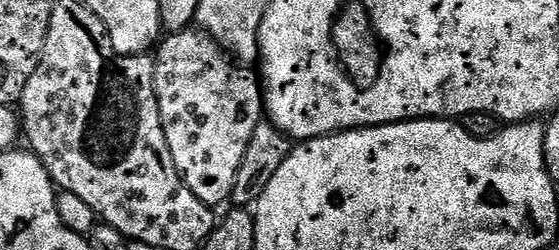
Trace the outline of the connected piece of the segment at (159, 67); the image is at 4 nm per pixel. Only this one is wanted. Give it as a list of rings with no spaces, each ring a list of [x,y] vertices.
[[[201,29],[167,34],[157,44],[157,51],[153,56],[154,88],[172,161],[176,161],[184,185],[210,208],[217,208],[217,203],[229,200],[244,149],[252,141],[252,129],[264,119],[259,76],[241,67],[246,66],[241,62],[233,63]]]

